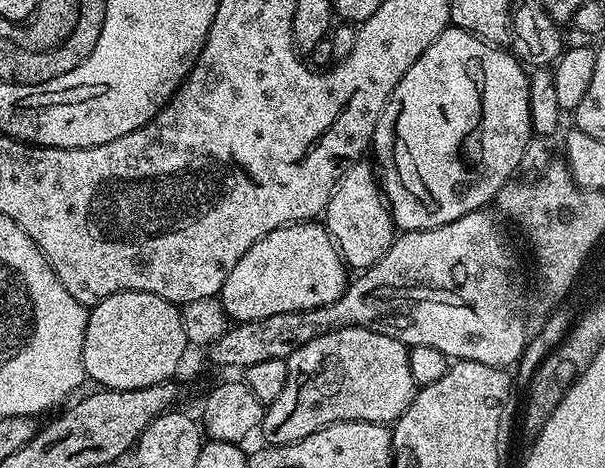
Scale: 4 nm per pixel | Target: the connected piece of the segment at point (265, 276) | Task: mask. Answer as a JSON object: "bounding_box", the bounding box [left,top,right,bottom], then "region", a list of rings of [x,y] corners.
{"bounding_box":[219,221,351,323],"region":[[[320,221],[292,222],[290,226],[275,228],[275,232],[267,232],[263,240],[251,244],[247,252],[243,252],[243,260],[231,268],[227,280],[223,284],[219,299],[228,317],[234,323],[254,322],[267,316],[314,310],[335,304],[345,294],[345,288],[351,281],[350,271],[337,251],[328,230]]]}

